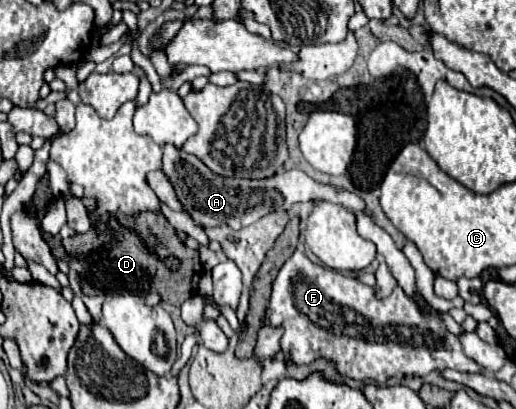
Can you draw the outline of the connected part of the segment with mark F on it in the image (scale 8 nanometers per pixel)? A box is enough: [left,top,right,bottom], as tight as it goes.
[269,250,483,384]

